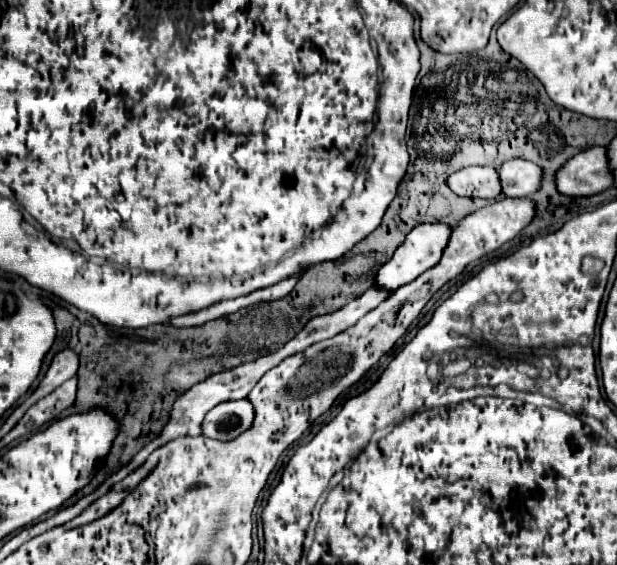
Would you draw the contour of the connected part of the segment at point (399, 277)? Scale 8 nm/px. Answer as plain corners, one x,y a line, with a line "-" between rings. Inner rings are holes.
435,222
435,224
419,224
419,226
415,226
415,230
411,230
411,234
407,234
405,242
395,250
393,258
379,268
377,278
375,278
377,286
397,290
399,286
405,286
405,284
413,282
419,274
433,268
441,260
449,238
451,238
451,226
447,226
447,224

